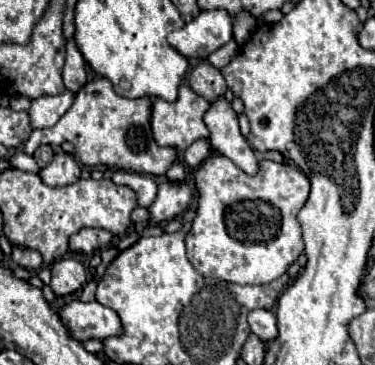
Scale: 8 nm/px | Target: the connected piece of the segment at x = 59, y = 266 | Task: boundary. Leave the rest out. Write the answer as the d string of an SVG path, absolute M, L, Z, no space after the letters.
M73 258L57 260L51 268L51 284L49 286L57 296L67 296L67 294L81 290L85 282L87 282L85 268L81 262L73 260Z

